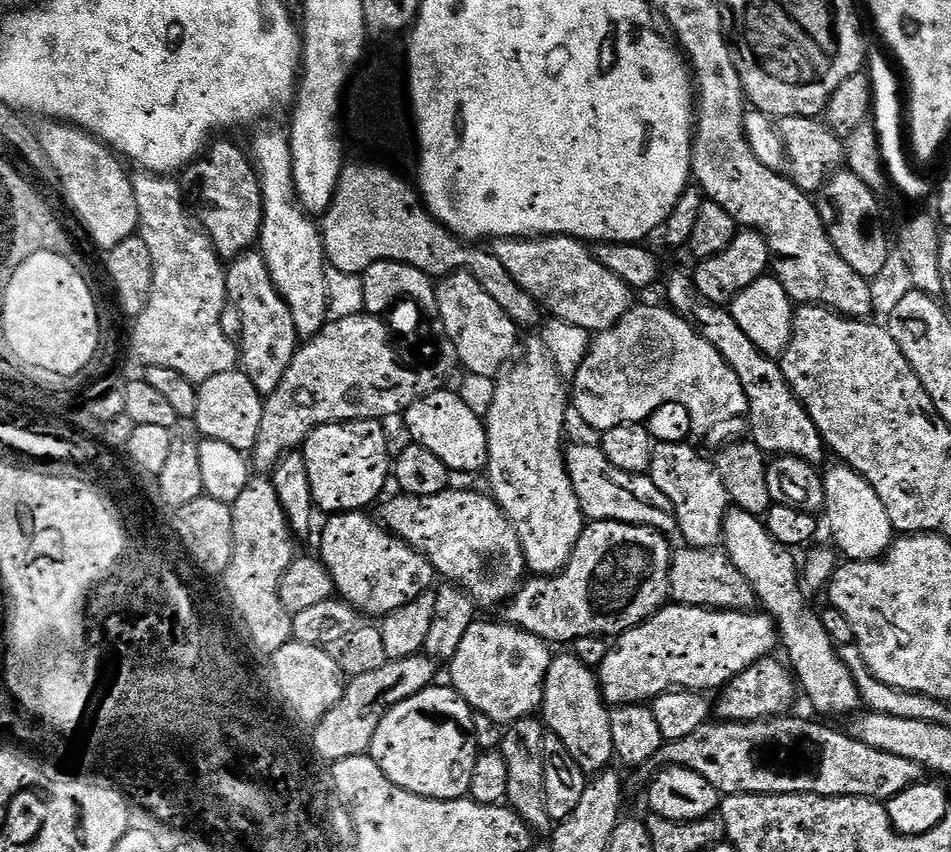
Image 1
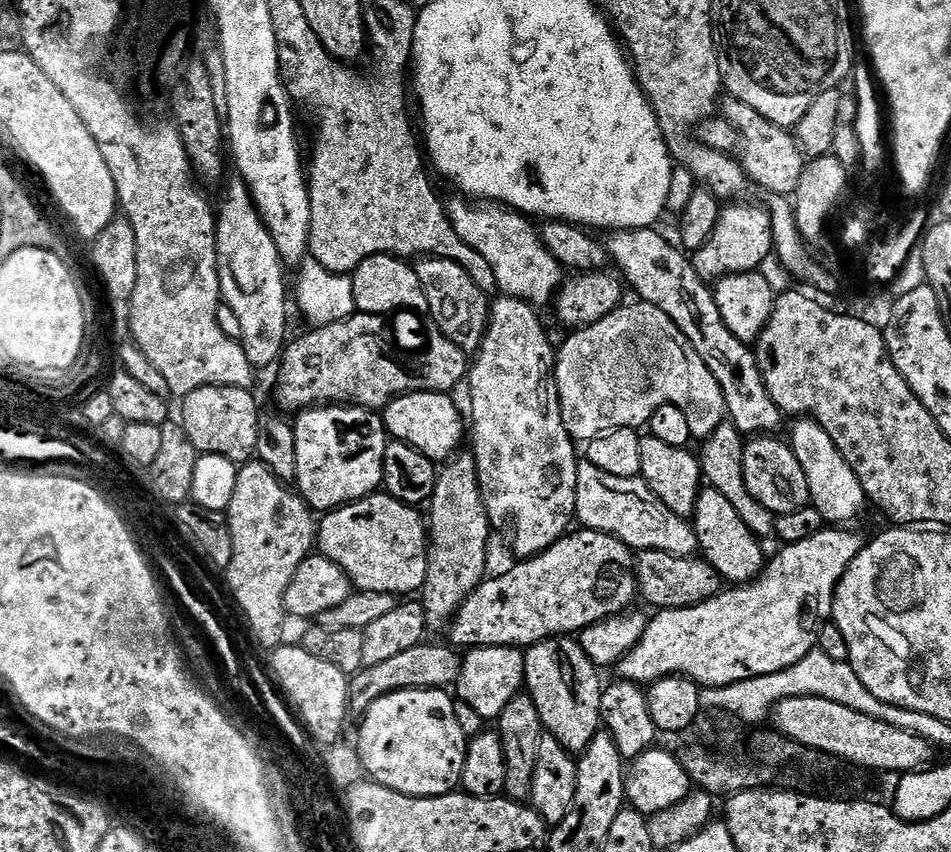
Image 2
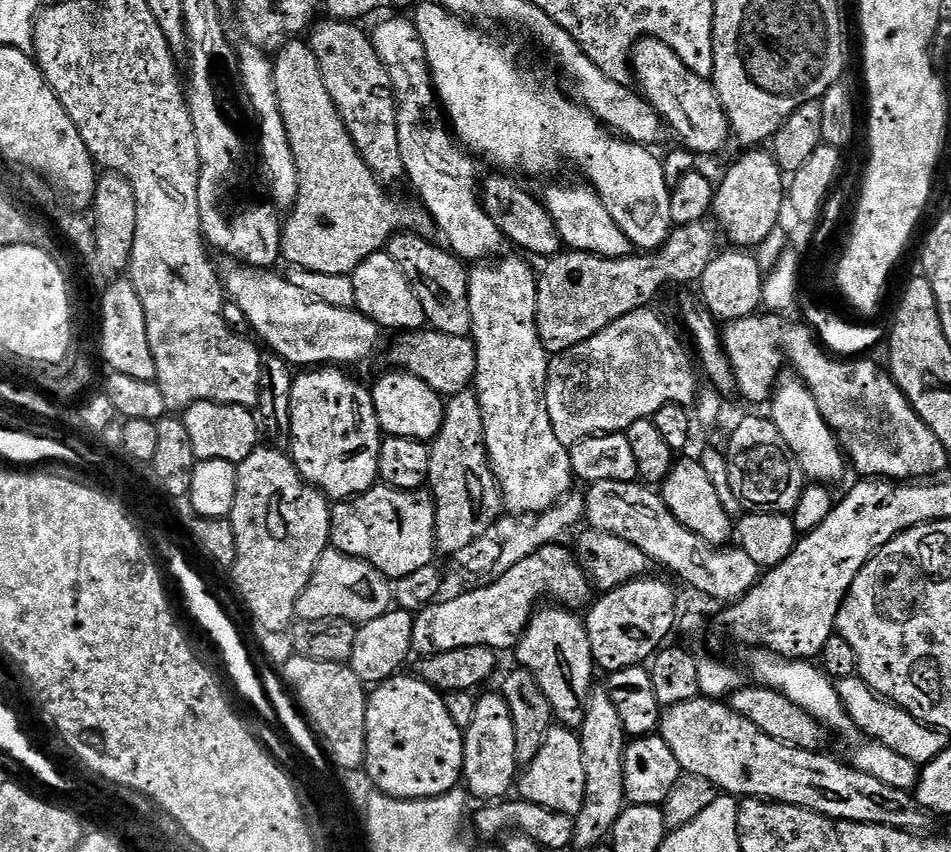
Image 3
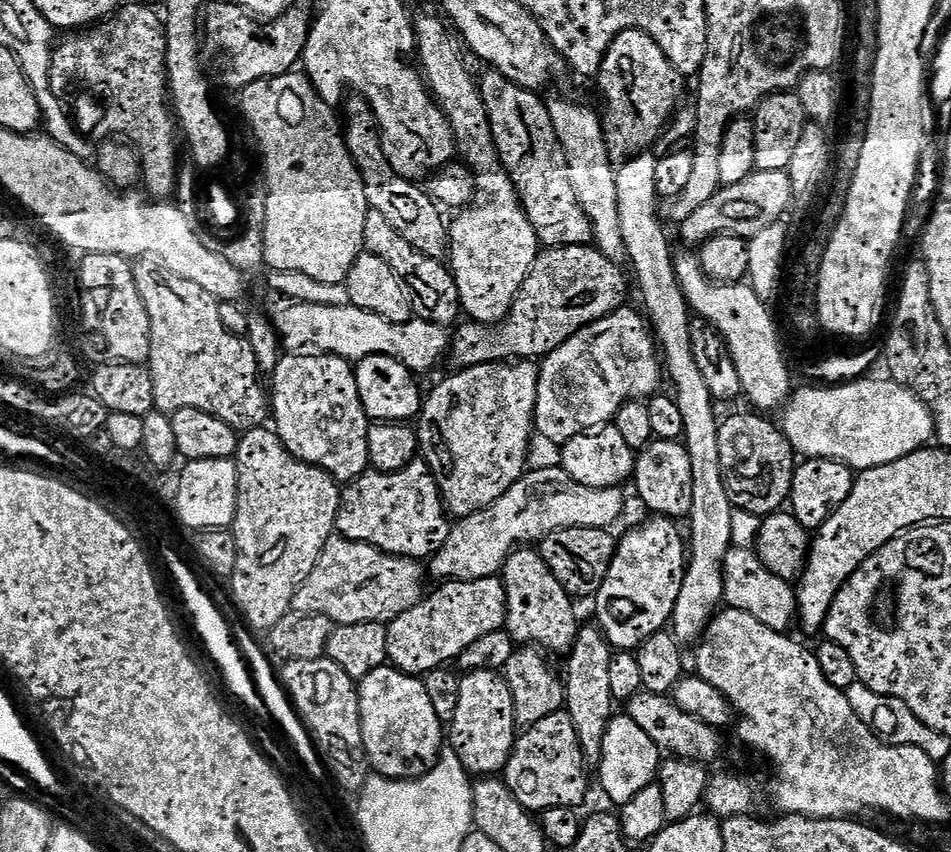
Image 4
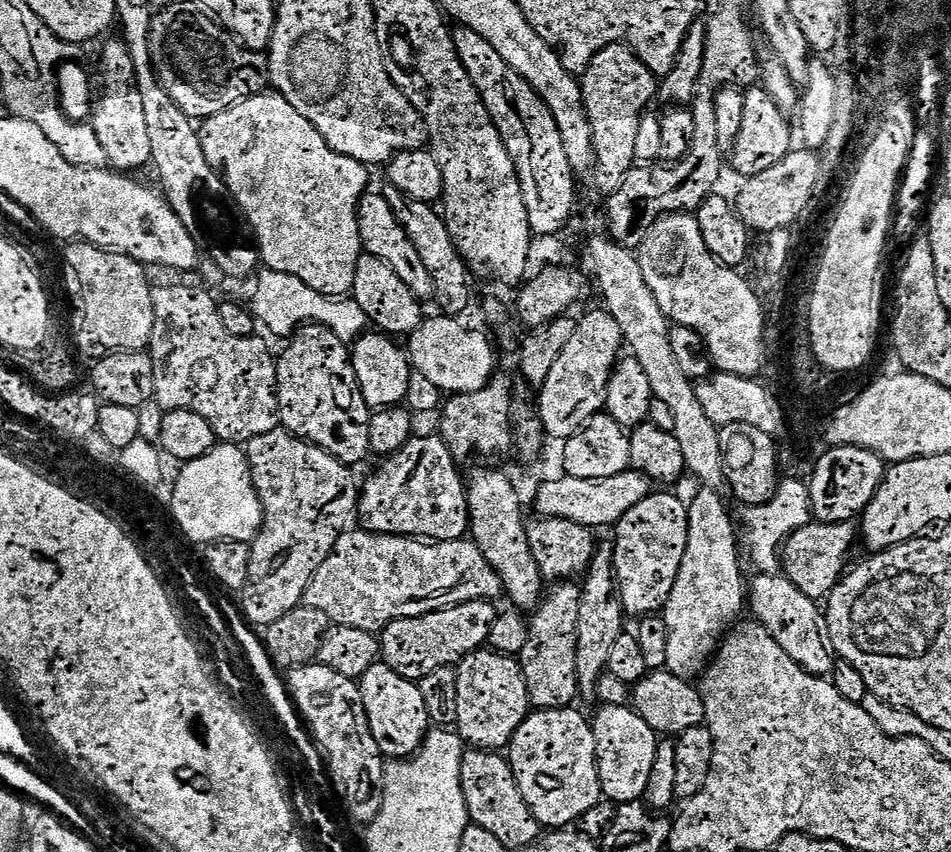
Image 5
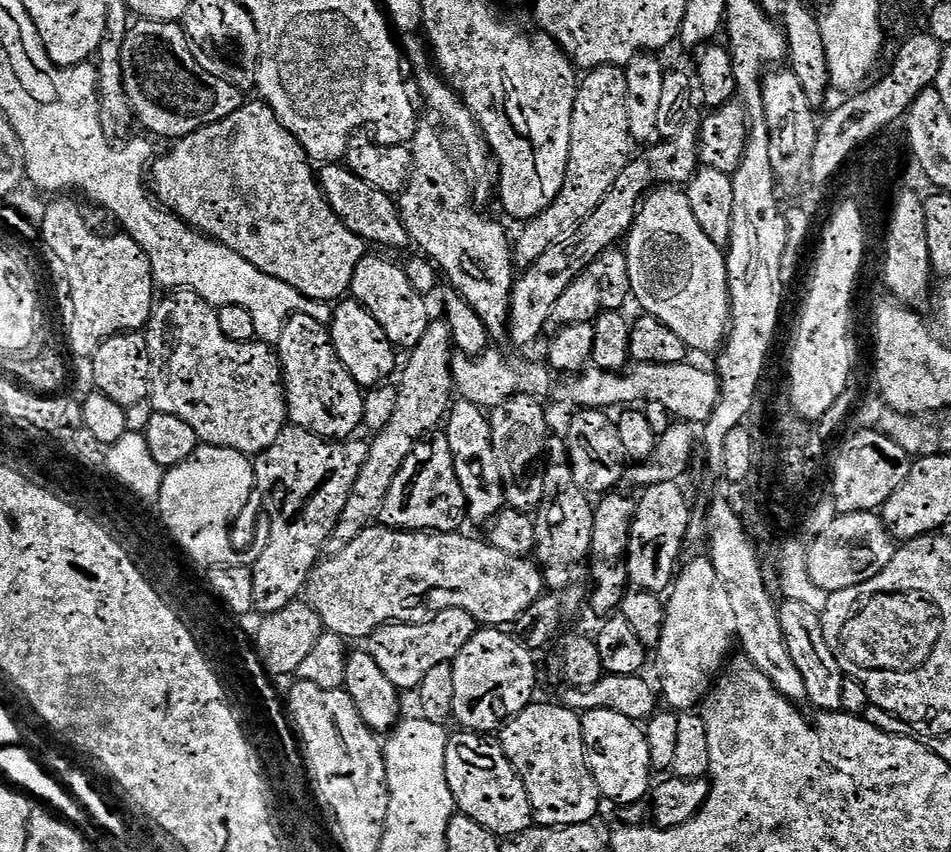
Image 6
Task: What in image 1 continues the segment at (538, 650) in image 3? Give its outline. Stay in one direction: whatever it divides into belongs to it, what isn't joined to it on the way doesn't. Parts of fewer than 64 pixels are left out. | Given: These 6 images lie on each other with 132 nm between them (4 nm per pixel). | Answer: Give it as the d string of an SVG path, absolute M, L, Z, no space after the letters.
M574 654L557 655L549 666L540 714L545 727L566 746L567 753L585 775L599 775L611 765L609 762L615 757L610 733L611 713L600 693L595 671Z

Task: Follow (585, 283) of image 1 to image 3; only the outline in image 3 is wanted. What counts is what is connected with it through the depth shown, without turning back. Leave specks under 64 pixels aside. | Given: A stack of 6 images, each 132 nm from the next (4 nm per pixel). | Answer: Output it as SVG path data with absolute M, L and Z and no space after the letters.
M411 19L384 20L376 29L371 29L370 35L377 54L382 58L390 74L392 91L396 94L398 142L400 143L398 150L402 153L402 166L407 183L412 183L413 190L420 195L417 196L419 203L423 204L432 215L435 231L444 235L443 243L453 254L465 262L488 262L499 257L505 251L503 248L506 247L506 239L487 216L481 204L478 180L477 182L475 180L477 161L461 147L455 135L446 127L446 116L438 107L438 97L436 88L432 84L432 72L428 69L426 50L422 46L422 38L418 34L415 23Z

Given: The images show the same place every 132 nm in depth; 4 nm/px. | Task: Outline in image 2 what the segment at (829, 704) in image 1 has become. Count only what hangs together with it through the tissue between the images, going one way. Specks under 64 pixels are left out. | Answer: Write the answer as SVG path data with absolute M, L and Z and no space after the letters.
M705 487L696 503L694 517L696 543L703 559L714 566L720 574L721 581L732 586L747 584L759 577L766 567L766 555L761 541L746 526L746 522L738 516L738 510L718 494L718 490Z

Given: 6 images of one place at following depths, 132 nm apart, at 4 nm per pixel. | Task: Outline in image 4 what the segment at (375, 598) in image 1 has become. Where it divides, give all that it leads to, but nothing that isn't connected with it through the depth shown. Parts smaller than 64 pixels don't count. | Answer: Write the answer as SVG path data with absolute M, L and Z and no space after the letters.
M416 458L397 472L369 470L351 481L342 492L335 531L348 540L373 544L391 556L405 556L408 560L424 562L443 546L452 527L436 475L423 459Z

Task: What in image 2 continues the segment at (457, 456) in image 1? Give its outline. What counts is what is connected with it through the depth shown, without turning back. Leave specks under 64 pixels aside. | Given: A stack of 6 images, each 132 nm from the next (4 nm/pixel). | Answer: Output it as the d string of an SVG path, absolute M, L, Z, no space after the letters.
M407 392L388 403L383 409L384 427L388 429L393 441L400 441L416 448L426 458L433 462L444 462L457 455L460 443L466 440L466 420L460 417L460 408L452 401L453 397L446 392Z

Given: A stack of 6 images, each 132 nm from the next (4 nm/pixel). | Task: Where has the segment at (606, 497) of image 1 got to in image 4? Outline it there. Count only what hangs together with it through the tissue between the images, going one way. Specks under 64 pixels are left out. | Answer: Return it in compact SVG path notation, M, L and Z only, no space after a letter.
M733 546L728 549L723 564L724 597L723 603L730 608L746 610L754 614L758 622L770 626L770 630L787 633L788 627L798 620L796 590L789 581L778 578L767 568L751 547Z

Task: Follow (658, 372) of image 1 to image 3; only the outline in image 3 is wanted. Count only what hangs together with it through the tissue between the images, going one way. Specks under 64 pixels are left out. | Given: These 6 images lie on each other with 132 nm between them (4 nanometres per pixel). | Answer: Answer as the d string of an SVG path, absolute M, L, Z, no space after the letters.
M651 307L639 308L618 318L606 330L578 342L565 352L557 352L548 360L548 375L542 381L544 405L550 414L550 426L558 434L558 442L573 445L588 436L604 433L627 433L636 420L647 420L667 404L691 405L698 395L696 376L664 320Z

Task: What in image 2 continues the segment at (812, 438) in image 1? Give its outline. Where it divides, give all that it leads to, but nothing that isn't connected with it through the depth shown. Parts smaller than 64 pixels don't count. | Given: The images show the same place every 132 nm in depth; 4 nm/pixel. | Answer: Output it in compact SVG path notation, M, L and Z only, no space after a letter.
M651 227L611 231L604 242L609 259L621 268L625 283L638 292L637 297L643 303L658 306L662 314L669 316L674 326L686 334L690 346L698 350L702 362L710 366L710 372L718 378L718 386L722 386L730 423L748 438L775 433L782 413L768 393L755 351L726 330L715 293L707 281L700 279L687 253L677 245L672 246L657 230Z

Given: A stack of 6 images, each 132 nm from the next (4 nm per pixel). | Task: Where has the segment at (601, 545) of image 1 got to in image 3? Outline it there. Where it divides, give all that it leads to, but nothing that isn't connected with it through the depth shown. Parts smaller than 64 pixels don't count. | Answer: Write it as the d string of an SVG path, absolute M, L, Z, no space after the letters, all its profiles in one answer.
M560 542L548 544L511 566L510 570L492 578L489 584L481 583L460 598L436 602L416 612L413 619L413 653L423 658L442 654L446 650L458 650L462 646L512 650L527 630L541 602L549 600L566 609L583 609L589 603L588 595L594 592L594 588L575 551L562 545Z

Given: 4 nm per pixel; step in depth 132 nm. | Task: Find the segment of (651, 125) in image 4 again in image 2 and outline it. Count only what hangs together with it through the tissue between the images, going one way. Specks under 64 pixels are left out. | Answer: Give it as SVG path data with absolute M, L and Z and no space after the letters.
M725 99L722 116L736 129L738 159L749 181L765 188L772 196L795 197L806 163L804 151L800 149L795 135L789 129L779 128L774 122L757 116L755 110L741 100Z

